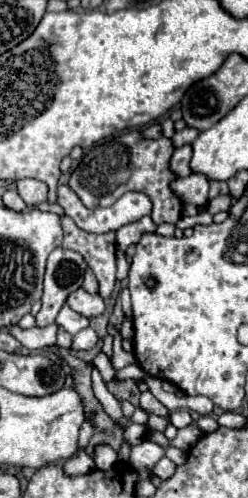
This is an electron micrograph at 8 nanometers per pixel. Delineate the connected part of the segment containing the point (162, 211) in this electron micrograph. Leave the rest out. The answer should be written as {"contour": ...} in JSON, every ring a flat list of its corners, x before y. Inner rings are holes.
{"contour":[[130,131,120,135,118,139,100,143,84,153,80,165,70,175,70,189,80,197,80,201,94,209,94,207,110,207,128,191,140,191,150,197,152,201,152,221,160,223,176,223,182,215,182,201,172,193,170,181,176,177,168,169,168,161,174,147,172,141,166,137,160,139,144,139,138,131]]}

